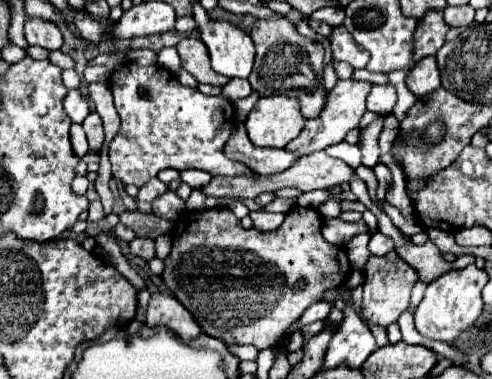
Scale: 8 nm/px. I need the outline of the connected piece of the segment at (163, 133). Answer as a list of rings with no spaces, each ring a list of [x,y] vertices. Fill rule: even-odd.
[[[126,63],[120,69],[116,69],[110,75],[110,89],[114,95],[114,105],[120,115],[120,129],[116,137],[110,143],[110,161],[112,161],[112,175],[122,179],[124,185],[136,185],[142,187],[146,181],[156,177],[162,169],[202,169],[210,173],[212,177],[224,175],[234,177],[240,173],[252,173],[246,165],[240,165],[238,161],[228,159],[222,149],[224,143],[232,131],[232,103],[224,99],[222,95],[210,97],[200,93],[198,89],[190,89],[178,83],[174,73],[154,65],[154,67],[142,67],[138,63]]]

